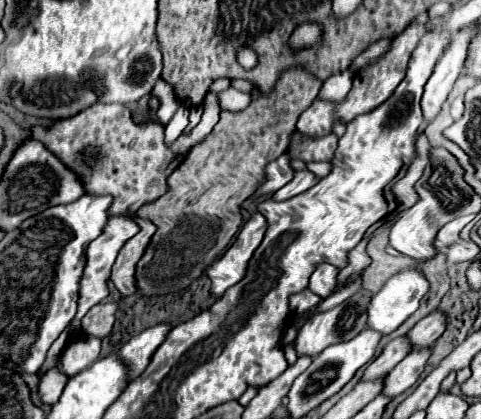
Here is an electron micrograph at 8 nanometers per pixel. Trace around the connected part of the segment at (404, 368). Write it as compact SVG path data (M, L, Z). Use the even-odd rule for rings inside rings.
M418 348L412 350L388 376L384 384L386 396L398 396L410 386L416 384L418 376L424 372L424 366L430 358L430 348Z

